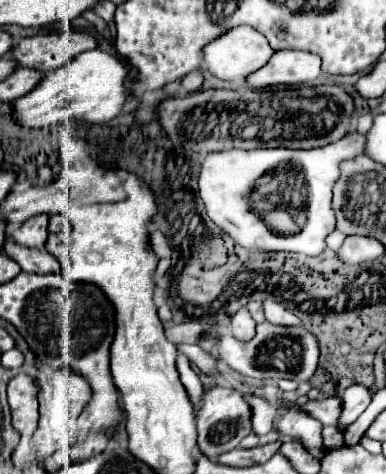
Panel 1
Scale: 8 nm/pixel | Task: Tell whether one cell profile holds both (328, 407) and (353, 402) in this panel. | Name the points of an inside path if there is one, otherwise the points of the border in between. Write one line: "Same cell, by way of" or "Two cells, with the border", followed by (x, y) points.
Two cells, with the border (340, 393), (343, 402), (343, 414), (340, 416), (341, 425)

